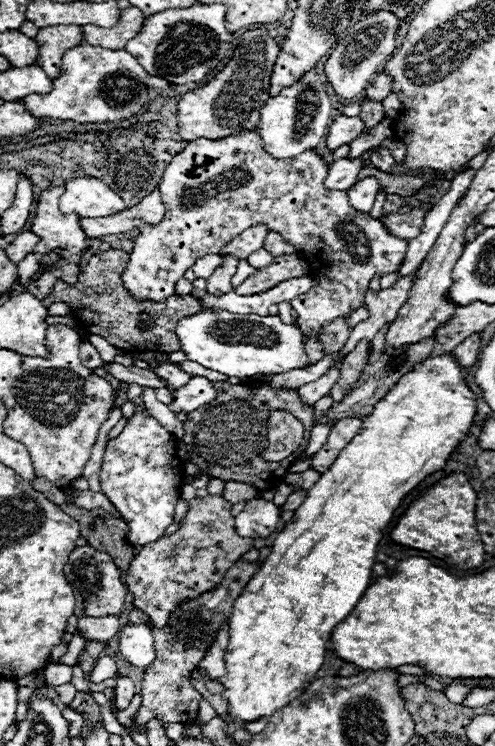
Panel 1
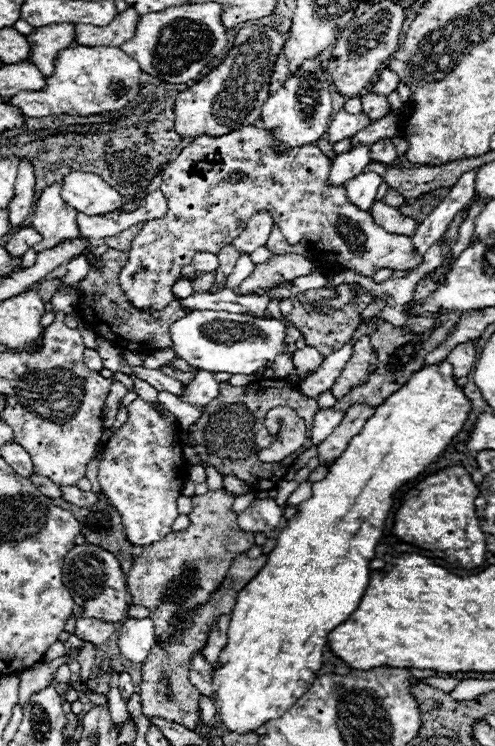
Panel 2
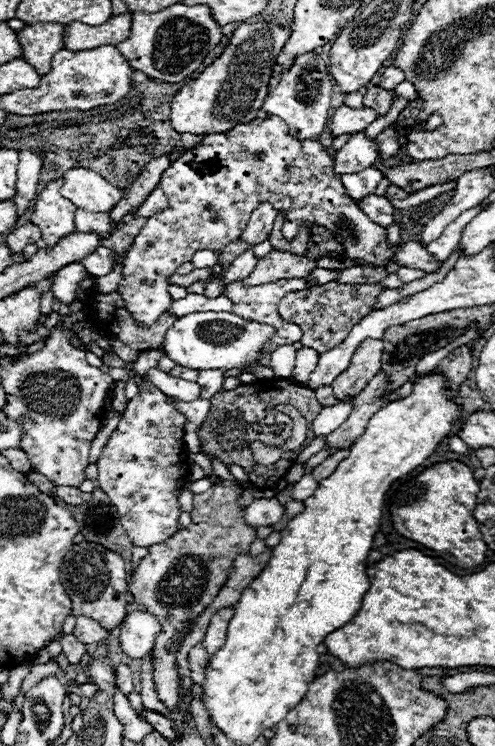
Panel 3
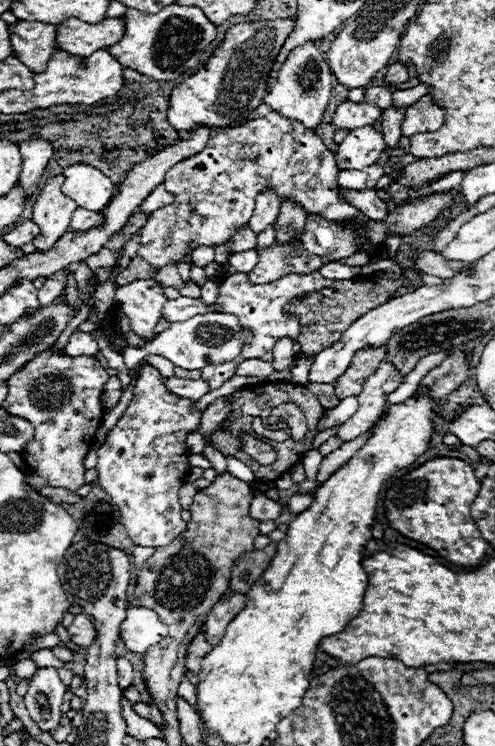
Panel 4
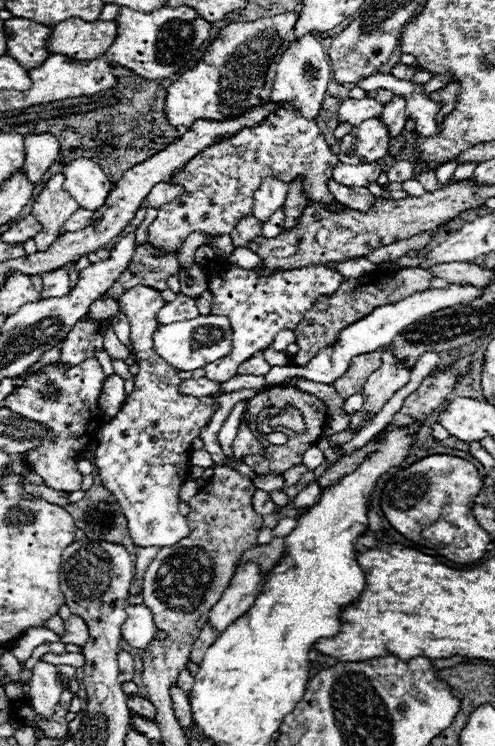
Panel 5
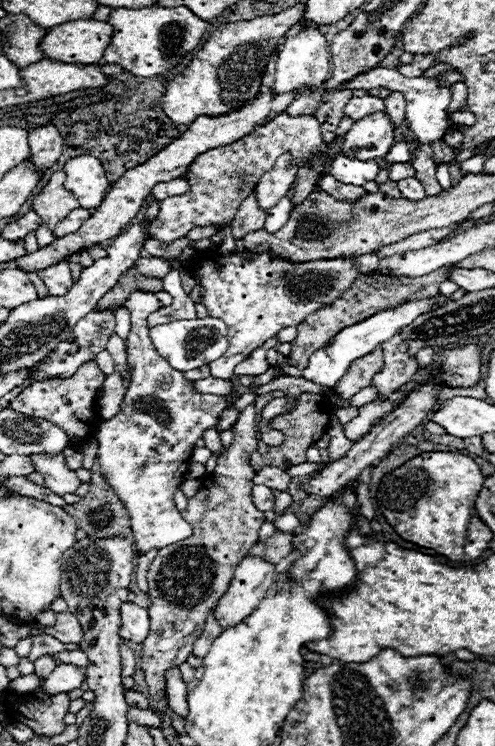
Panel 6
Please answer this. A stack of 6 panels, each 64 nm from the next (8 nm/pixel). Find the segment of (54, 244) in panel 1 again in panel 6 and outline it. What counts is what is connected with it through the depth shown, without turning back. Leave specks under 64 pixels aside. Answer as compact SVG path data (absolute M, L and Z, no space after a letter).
M54 172L48 180L48 184L44 186L44 190L34 198L32 208L38 212L38 216L42 218L42 224L36 232L38 244L40 248L52 244L56 240L56 236L52 234L54 226L66 218L74 208L78 208L78 200L64 188L64 180L66 180L66 172Z

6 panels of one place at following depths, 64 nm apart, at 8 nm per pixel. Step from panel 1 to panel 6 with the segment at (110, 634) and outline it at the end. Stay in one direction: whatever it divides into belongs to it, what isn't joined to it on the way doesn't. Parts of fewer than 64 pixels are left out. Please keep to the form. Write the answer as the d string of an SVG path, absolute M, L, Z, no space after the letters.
M60 612L56 614L56 622L66 622L66 644L78 644L82 640L82 628L76 620L76 616L72 616L70 612Z

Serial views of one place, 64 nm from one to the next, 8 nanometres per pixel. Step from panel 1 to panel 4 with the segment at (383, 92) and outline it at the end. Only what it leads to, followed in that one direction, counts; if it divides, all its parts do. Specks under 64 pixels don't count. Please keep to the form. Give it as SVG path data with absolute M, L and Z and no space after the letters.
M398 62L398 64L392 64L386 72L386 82L392 82L392 84L402 84L402 82L408 82L410 74L408 70Z

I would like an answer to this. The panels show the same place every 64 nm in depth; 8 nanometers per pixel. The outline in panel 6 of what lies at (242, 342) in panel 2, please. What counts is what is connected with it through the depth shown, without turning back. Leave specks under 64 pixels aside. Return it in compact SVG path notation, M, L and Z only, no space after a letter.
M206 316L202 320L194 318L194 320L176 320L170 324L162 324L162 326L154 326L150 330L150 340L156 348L156 352L178 372L188 372L194 368L200 368L204 364L210 364L214 360L218 360L226 348L228 348L228 338L226 338L226 324L220 318L212 318Z

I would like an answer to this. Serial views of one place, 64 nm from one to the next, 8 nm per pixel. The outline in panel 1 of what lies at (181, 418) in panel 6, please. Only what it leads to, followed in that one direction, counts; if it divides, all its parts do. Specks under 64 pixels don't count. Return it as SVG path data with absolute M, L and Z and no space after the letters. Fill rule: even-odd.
M246 130L238 136L226 136L222 140L206 140L198 138L186 142L184 150L174 156L174 160L166 166L164 176L160 180L160 194L166 204L166 214L160 224L152 224L140 228L140 234L134 240L134 248L130 252L130 260L126 270L122 272L122 284L136 300L166 300L174 294L176 282L184 276L186 268L190 268L196 258L206 254L220 254L220 250L236 238L240 232L250 228L256 222L264 222L268 230L278 232L288 244L300 248L302 258L310 262L310 276L318 278L318 286L308 294L292 300L292 308L298 312L298 326L308 336L306 354L308 362L316 364L324 358L322 346L316 342L316 332L324 322L332 322L338 316L350 316L354 310L364 306L364 294L368 290L368 282L376 274L390 274L400 268L404 262L408 240L396 238L386 232L380 220L370 214L362 214L354 210L348 202L346 192L328 190L324 186L324 178L328 174L328 166L316 150L306 150L290 160L276 160L264 150L262 136L258 130ZM134 410L134 416L128 420L120 436L108 440L100 468L102 494L126 520L128 540L132 544L144 546L164 536L166 528L174 522L174 508L180 500L184 480L186 474L176 456L172 434L148 410Z

